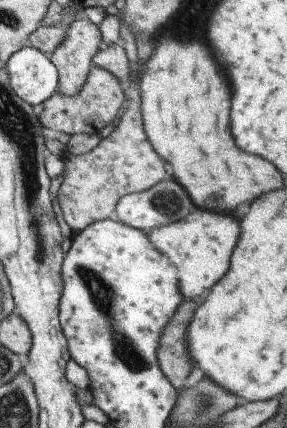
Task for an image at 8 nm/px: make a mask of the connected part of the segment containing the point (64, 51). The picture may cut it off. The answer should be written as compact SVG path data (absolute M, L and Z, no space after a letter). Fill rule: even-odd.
M87 17L71 22L65 40L51 54L60 71L59 90L73 96L85 86L95 55L103 46L101 40L101 30Z

